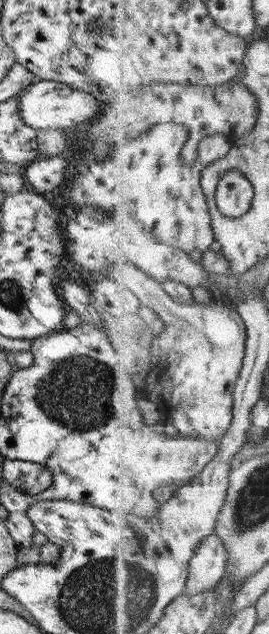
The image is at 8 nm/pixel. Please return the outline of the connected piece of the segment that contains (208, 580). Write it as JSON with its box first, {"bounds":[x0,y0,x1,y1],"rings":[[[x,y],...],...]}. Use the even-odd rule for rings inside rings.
{"bounds":[182,532,228,596],"rings":[[[216,532],[205,537],[190,561],[191,573],[182,596],[199,594],[215,588],[226,577],[228,559],[225,543]]]}

